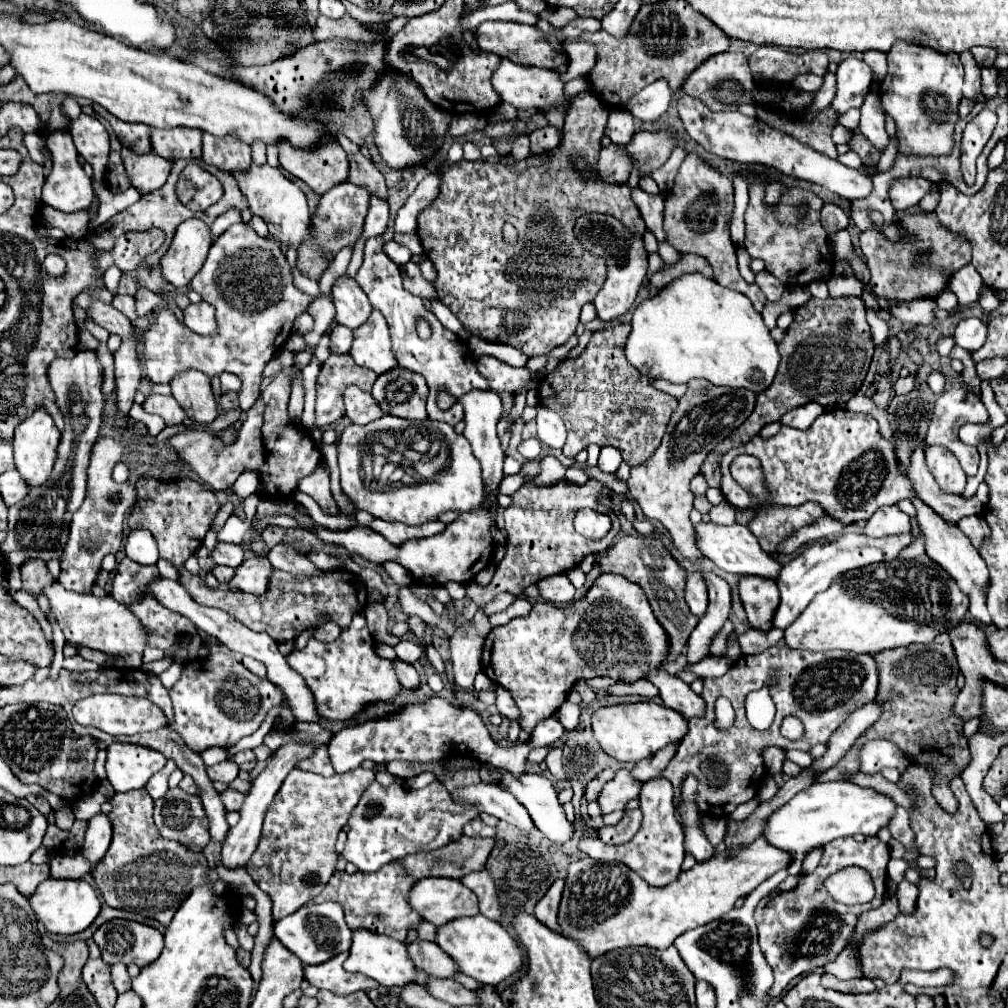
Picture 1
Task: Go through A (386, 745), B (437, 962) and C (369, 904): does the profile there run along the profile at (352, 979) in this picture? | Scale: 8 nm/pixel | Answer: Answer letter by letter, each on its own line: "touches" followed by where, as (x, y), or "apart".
A: apart
B: apart
C: apart

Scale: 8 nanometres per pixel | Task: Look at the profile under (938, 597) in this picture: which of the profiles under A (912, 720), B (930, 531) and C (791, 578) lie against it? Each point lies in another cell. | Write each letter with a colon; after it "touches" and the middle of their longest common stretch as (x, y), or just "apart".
A: touches (911, 644)
B: touches (951, 578)
C: touches (833, 581)

